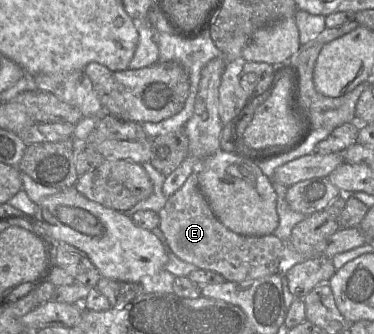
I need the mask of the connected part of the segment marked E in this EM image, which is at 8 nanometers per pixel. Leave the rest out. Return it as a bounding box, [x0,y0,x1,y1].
[158,172,285,281]

